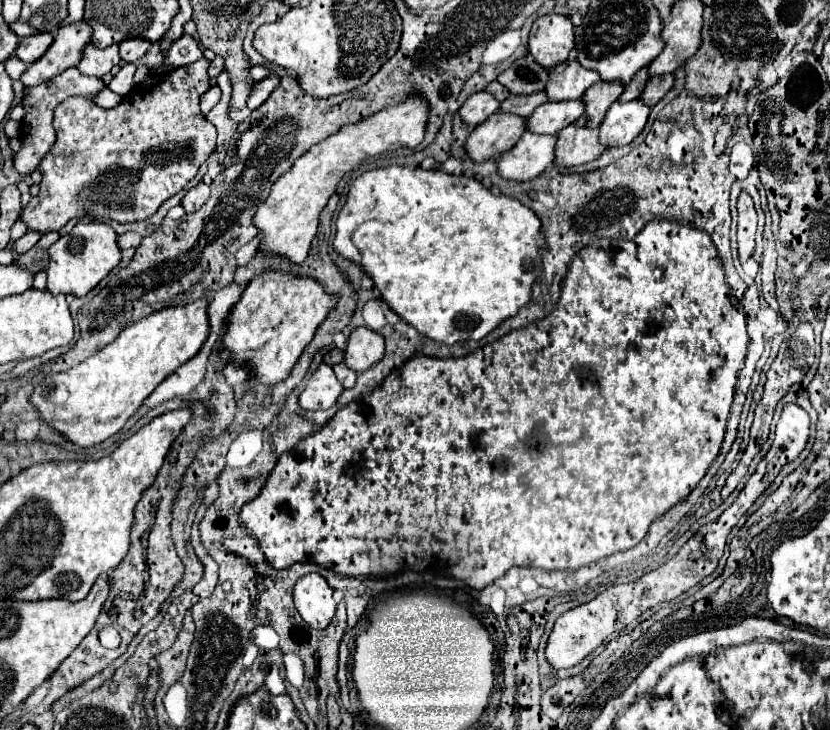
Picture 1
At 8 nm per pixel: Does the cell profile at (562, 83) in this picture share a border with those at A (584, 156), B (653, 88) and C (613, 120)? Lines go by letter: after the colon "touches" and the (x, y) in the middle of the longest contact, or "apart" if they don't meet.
A: apart
B: apart
C: apart

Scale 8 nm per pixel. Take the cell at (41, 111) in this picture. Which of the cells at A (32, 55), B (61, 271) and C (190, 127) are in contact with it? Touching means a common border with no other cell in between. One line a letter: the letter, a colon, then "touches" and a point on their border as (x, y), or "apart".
A: apart
B: apart
C: touches (54, 127)

